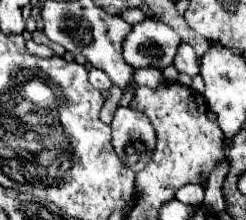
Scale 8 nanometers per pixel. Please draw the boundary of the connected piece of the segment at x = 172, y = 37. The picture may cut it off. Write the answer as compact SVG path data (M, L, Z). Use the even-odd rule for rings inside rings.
M147 17L143 23L133 25L123 41L123 57L135 69L155 67L163 71L173 65L179 47L179 35L165 23Z

